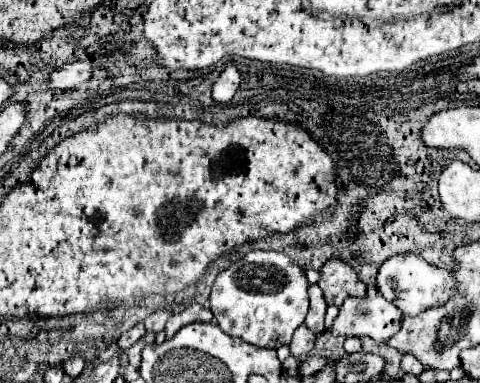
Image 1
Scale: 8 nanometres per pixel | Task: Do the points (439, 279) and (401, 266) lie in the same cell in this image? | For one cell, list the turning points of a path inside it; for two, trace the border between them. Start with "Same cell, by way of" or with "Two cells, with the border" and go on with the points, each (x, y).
Same cell, by way of (418, 271)

